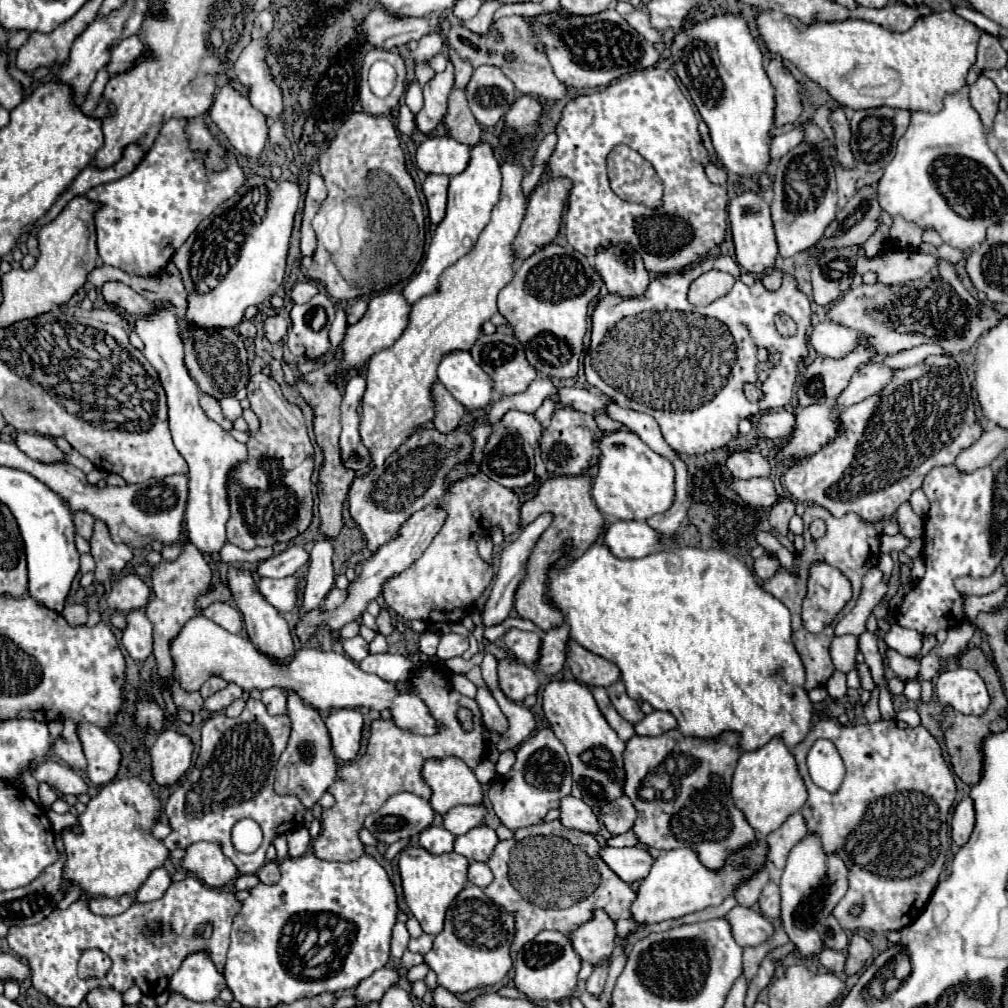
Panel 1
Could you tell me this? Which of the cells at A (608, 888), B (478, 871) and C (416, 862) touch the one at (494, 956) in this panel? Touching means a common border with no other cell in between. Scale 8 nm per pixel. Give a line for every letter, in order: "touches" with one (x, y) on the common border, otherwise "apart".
A: touches (507, 911)
B: touches (476, 884)
C: touches (447, 908)

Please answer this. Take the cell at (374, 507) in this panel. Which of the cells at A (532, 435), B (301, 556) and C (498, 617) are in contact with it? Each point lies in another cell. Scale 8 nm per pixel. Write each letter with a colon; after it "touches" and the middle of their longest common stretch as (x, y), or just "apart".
A: touches (496, 480)
B: apart
C: touches (491, 583)

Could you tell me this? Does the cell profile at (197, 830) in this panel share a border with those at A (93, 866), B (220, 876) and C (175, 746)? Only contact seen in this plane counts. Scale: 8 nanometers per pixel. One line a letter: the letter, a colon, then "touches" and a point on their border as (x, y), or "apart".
A: touches (165, 846)
B: touches (220, 850)
C: touches (183, 777)

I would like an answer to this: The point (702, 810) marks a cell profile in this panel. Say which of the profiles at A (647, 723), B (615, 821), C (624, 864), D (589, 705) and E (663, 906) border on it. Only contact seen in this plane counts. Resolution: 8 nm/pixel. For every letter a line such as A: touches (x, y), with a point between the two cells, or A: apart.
A: touches (656, 735)
B: touches (634, 808)
C: touches (645, 846)
D: touches (623, 768)
E: touches (701, 862)

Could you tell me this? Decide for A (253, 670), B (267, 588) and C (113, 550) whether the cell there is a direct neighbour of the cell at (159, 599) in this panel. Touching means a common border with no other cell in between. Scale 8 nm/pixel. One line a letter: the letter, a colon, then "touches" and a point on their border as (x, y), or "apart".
A: touches (170, 643)
B: apart
C: apart

